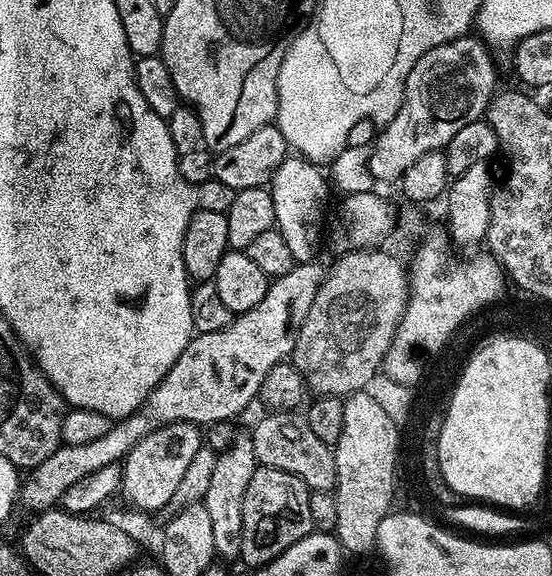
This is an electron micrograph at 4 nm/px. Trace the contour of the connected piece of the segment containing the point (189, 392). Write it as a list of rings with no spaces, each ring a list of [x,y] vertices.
[[[315,259],[293,264],[289,273],[269,284],[258,307],[250,307],[250,311],[239,314],[225,329],[196,333],[186,351],[178,355],[174,367],[170,367],[158,387],[150,391],[137,413],[119,418],[106,435],[90,439],[90,443],[61,444],[50,459],[27,470],[20,486],[19,504],[32,509],[33,514],[59,506],[62,495],[73,483],[101,467],[120,465],[128,452],[159,425],[185,421],[207,427],[219,421],[236,419],[251,401],[259,398],[262,379],[270,375],[270,367],[291,358],[302,323],[306,323],[314,295],[318,295],[318,287],[322,287],[326,276],[325,266],[319,263]]]

